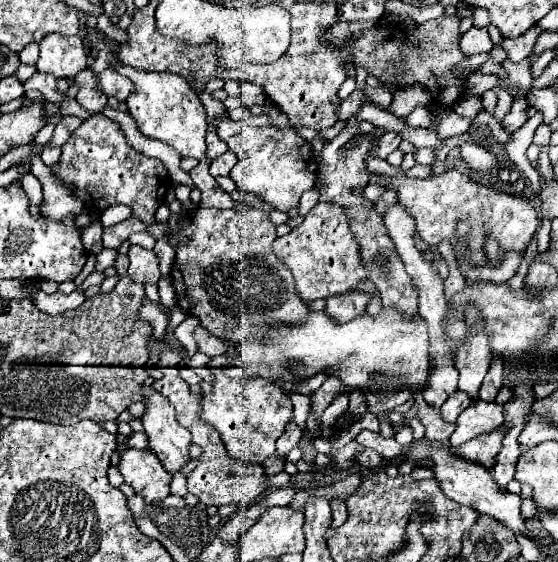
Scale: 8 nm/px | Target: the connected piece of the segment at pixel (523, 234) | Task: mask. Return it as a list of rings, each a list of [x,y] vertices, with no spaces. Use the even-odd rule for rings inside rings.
[[[452,169],[442,175],[430,177],[430,179],[412,179],[412,177],[384,177],[384,185],[388,189],[398,191],[398,201],[410,211],[410,215],[416,219],[418,235],[430,245],[438,247],[440,241],[450,241],[450,245],[456,245],[454,233],[456,225],[460,221],[470,223],[470,233],[466,235],[466,257],[472,265],[488,265],[488,257],[484,253],[484,241],[492,237],[498,243],[500,259],[508,251],[524,253],[528,247],[532,235],[536,233],[540,219],[536,209],[522,197],[514,197],[502,189],[486,187],[476,181],[472,181],[468,175]]]

